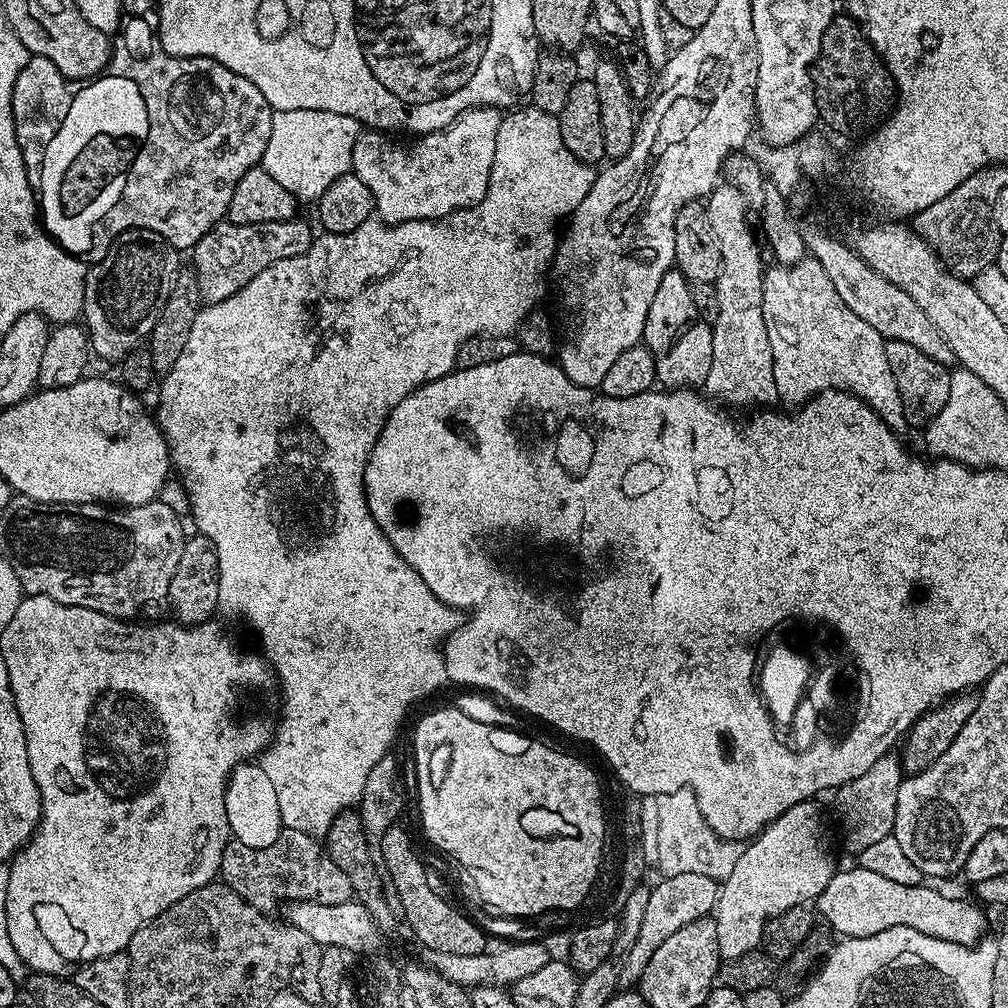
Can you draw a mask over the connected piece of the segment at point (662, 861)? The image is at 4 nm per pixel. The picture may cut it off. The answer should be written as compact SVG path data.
M691 787L679 788L656 797L658 850L654 861L664 876L674 874L706 874L706 878L722 882L734 870L734 862L742 851L735 840L724 840L706 822Z

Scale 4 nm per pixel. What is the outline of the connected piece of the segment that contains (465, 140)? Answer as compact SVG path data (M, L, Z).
M469 108L468 111L463 112L456 121L452 124L447 124L442 130L437 132L425 132L417 135L409 144L399 144L399 139L393 138L391 135L385 134L380 130L368 130L357 135L354 146L352 147L352 167L351 171L356 173L358 178L362 178L362 182L366 182L366 186L370 190L370 194L376 200L375 211L378 216L381 216L381 221L387 222L389 225L401 224L407 220L430 220L433 221L439 217L447 216L449 212L455 212L457 208L470 208L473 204L477 204L482 199L485 193L488 192L488 182L490 174L492 173L492 162L494 160L494 146L498 138L498 130L500 129L500 121L502 119L502 112L499 108Z

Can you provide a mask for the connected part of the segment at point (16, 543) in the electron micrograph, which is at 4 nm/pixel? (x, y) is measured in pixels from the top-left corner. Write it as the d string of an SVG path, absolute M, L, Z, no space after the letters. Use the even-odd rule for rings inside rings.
M27 498L21 499L19 501L21 504L16 504L17 502L10 502L2 514L2 520L4 520L4 540L8 543L9 550L7 549L7 551L10 553L10 559L12 563L16 565L16 573L20 579L21 589L23 589L23 591L29 596L49 596L50 598L54 598L63 604L73 604L74 606L82 606L83 608L89 608L90 610L98 610L102 614L113 616L115 620L127 620L132 622L137 618L159 617L156 615L159 614L160 607L162 607L163 604L167 605L169 603L168 591L170 590L170 582L171 579L174 578L174 570L178 570L178 558L182 558L182 550L184 549L184 542L186 539L186 531L184 532L183 526L180 525L180 520L176 517L175 510L172 509L170 505L163 504L162 501L163 499L157 498L155 500L151 500L149 504L133 504L131 506L109 506L104 502L89 502L86 504L47 504L46 502L38 502L37 500L30 500Z

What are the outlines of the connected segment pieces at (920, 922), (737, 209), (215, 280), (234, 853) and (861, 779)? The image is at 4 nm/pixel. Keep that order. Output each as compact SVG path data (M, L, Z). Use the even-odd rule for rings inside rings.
M853 866L845 872L844 869L837 871L830 878L826 890L816 897L814 908L821 917L824 915L823 923L844 938L878 934L894 926L910 926L924 934L969 946L975 945L985 935L984 912L979 908L979 903L951 900L936 888L924 887L920 884L890 882L890 878L882 878L882 874Z
M724 182L708 193L706 207L710 230L718 246L720 269L714 281L718 294L718 318L712 323L714 354L710 374L706 374L702 385L703 391L724 406L733 404L736 408L748 408L751 404L775 405L778 397L774 382L772 336L762 310L766 266L760 262L757 233L755 236L748 225L749 205L741 200L740 193L731 184Z
M301 218L282 222L262 222L261 224L215 224L202 239L190 249L192 268L196 271L196 288L208 304L217 304L230 298L246 282L258 278L274 262L294 258L310 250L314 231Z
M283 829L275 842L266 847L250 847L241 840L230 840L223 851L219 875L246 903L265 914L280 903L306 900L341 905L354 896L349 874L334 862L327 847L317 837L296 829Z
M881 754L864 774L835 789L836 816L840 819L840 832L844 835L845 846L852 854L858 854L873 842L892 835L902 779L902 760L899 755L888 755Z

